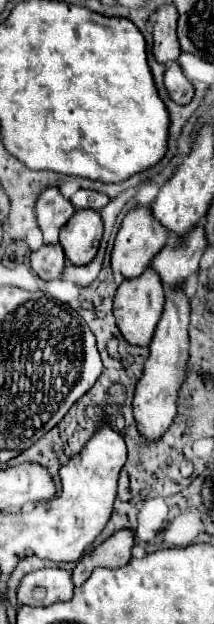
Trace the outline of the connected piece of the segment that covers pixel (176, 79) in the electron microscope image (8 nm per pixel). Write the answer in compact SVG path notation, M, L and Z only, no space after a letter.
M172 63L166 73L164 73L164 85L166 85L166 91L170 95L170 99L178 105L186 105L190 103L192 95L194 95L194 87L192 83L182 75L182 69L178 63Z

